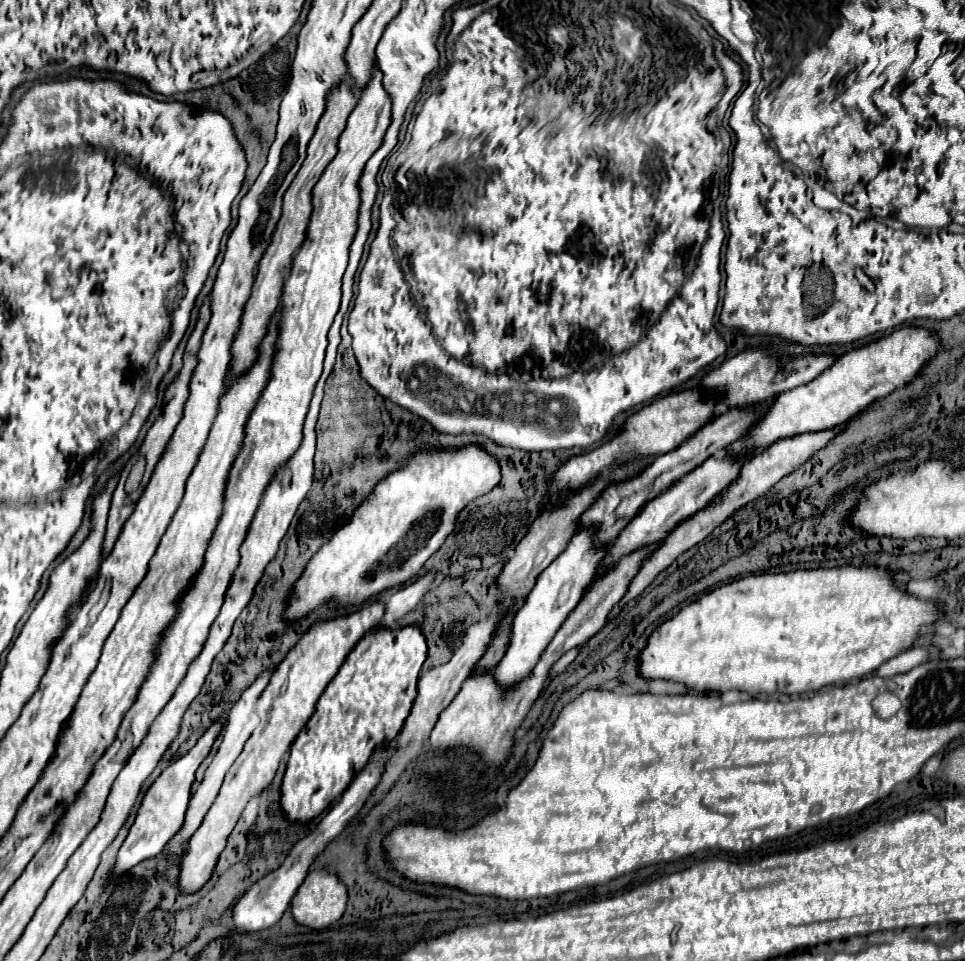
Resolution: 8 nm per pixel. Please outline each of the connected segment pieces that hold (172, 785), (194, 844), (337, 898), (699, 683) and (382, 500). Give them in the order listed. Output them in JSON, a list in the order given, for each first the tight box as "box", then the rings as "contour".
[{"box":[114,720,224,870],"contour":[[[218,720],[214,722],[206,734],[196,742],[196,746],[184,756],[180,758],[178,762],[174,762],[172,766],[168,766],[158,778],[156,782],[148,788],[140,808],[138,808],[138,816],[130,828],[130,834],[126,838],[126,842],[122,844],[120,852],[118,852],[118,858],[116,858],[116,868],[114,870],[130,870],[132,866],[136,866],[138,862],[150,858],[150,856],[156,856],[164,850],[164,846],[172,840],[172,836],[176,834],[176,830],[182,828],[182,822],[184,822],[184,814],[186,814],[186,808],[188,808],[188,802],[190,802],[190,786],[194,782],[194,774],[198,770],[198,766],[204,762],[204,758],[208,756],[212,744],[216,742],[218,734],[222,732],[224,728],[224,722]]]},{"box":[180,602,386,892],"contour":[[[374,602],[356,610],[354,614],[346,614],[330,620],[318,620],[300,636],[296,646],[292,646],[286,658],[276,666],[276,672],[272,674],[272,682],[266,686],[264,694],[260,696],[260,702],[256,704],[256,714],[260,718],[260,724],[244,744],[242,754],[230,766],[224,778],[224,784],[220,788],[220,794],[212,804],[212,808],[208,810],[208,814],[204,816],[202,826],[190,838],[188,852],[182,862],[182,874],[180,874],[182,892],[196,892],[206,884],[206,880],[210,878],[216,866],[220,852],[226,846],[226,838],[234,830],[244,806],[252,796],[262,792],[272,782],[282,756],[288,752],[290,744],[306,726],[320,694],[324,692],[328,682],[336,676],[338,668],[346,660],[348,652],[356,646],[356,642],[382,620],[384,608],[386,608],[384,602]]]},{"box":[292,870,346,928],"contour":[[[326,870],[306,876],[292,900],[294,918],[310,928],[324,928],[336,922],[346,908],[346,886]]]},{"box":[638,566,938,696],"contour":[[[842,566],[842,568],[830,568],[830,570],[796,570],[796,572],[788,572],[788,574],[760,574],[760,576],[746,576],[740,580],[734,580],[730,584],[722,584],[710,592],[706,592],[702,598],[690,602],[688,606],[684,606],[676,616],[672,616],[670,620],[662,622],[648,638],[644,650],[638,654],[640,666],[638,672],[642,678],[648,680],[672,680],[672,682],[680,682],[686,688],[690,688],[692,692],[726,692],[726,690],[740,690],[746,692],[750,696],[754,694],[802,694],[802,692],[818,692],[822,686],[826,684],[838,684],[838,682],[848,682],[852,678],[864,678],[868,674],[872,674],[880,664],[884,664],[886,660],[898,656],[900,652],[908,650],[922,624],[934,624],[938,620],[938,608],[930,602],[930,600],[918,600],[902,590],[896,588],[892,574],[888,570],[882,568],[854,568],[854,566]]]},{"box":[286,444,500,620],"contour":[[[476,444],[460,450],[440,450],[440,452],[424,448],[422,452],[412,454],[406,466],[390,474],[386,482],[380,482],[376,490],[368,496],[368,500],[354,512],[350,522],[344,524],[334,534],[334,538],[312,556],[312,562],[308,562],[308,570],[304,570],[300,582],[296,582],[292,590],[296,598],[292,598],[292,610],[288,610],[286,618],[288,620],[304,618],[304,614],[308,614],[318,604],[330,598],[334,598],[338,604],[344,606],[358,604],[390,586],[414,578],[424,566],[424,562],[442,546],[444,538],[452,532],[458,512],[480,494],[492,490],[498,484],[498,480],[500,480],[498,462],[490,458],[490,454]]]}]

